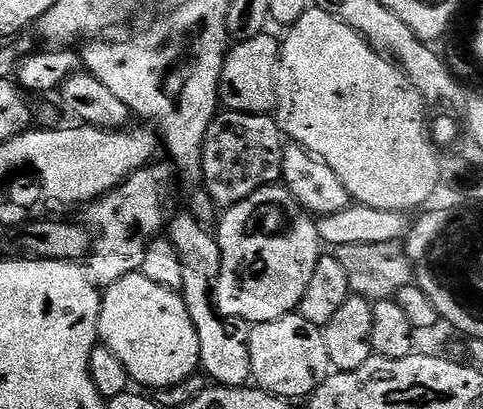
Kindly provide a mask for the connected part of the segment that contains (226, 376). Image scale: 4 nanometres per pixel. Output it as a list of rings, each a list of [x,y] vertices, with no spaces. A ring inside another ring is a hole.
[[[189,211],[177,213],[174,217],[172,214],[167,221],[169,242],[177,249],[179,259],[183,263],[183,287],[180,292],[185,298],[185,306],[199,335],[200,368],[204,376],[218,386],[241,387],[253,375],[251,351],[249,350],[251,326],[243,319],[223,317],[217,311],[211,294],[214,292],[217,277],[221,274],[221,252],[216,236],[210,230],[208,233],[205,229],[208,228]]]

